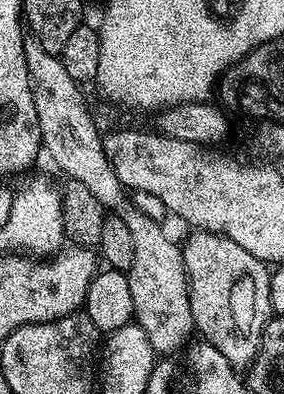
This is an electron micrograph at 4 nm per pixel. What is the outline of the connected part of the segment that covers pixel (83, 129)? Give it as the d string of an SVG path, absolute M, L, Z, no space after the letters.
M33 36L25 38L25 58L27 59L27 75L31 83L31 91L35 99L35 113L39 115L39 131L41 132L41 144L44 156L50 157L63 172L69 181L78 181L99 199L99 203L105 206L106 210L112 211L116 216L127 223L127 231L131 231L131 243L135 245L135 257L131 262L131 267L127 270L129 286L131 287L131 299L133 300L133 315L135 323L149 336L153 343L154 350L169 355L172 349L180 350L186 344L190 334L194 334L193 316L191 315L191 299L189 298L189 280L185 274L185 264L181 254L182 246L177 245L161 230L161 225L153 217L148 217L141 209L136 209L128 201L127 190L122 185L119 175L111 167L111 163L105 154L105 143L102 130L97 130L97 125L93 122L93 117L89 114L89 109L85 106L85 101L81 98L82 86L71 75L67 75L67 67L63 67L60 56L56 53L43 51L43 43L36 41Z

